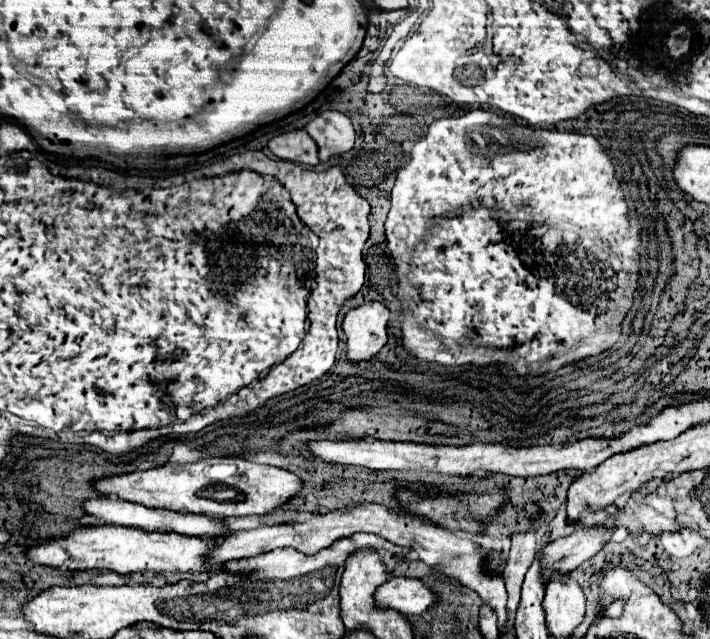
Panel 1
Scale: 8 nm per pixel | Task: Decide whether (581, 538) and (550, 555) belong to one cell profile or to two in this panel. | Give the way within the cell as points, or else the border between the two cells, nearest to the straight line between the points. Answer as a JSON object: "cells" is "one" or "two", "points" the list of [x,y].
{"cells":"one","points":[[565,548]]}

